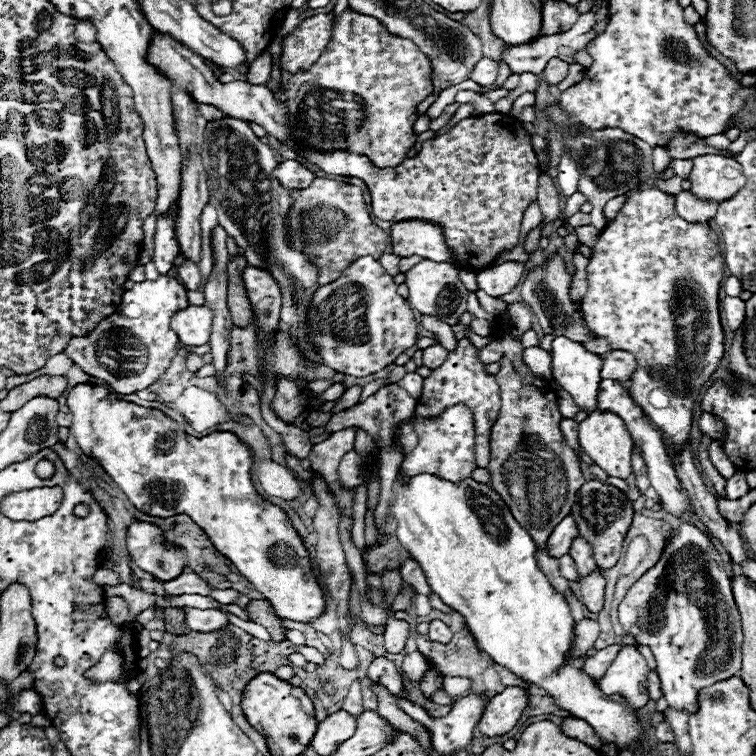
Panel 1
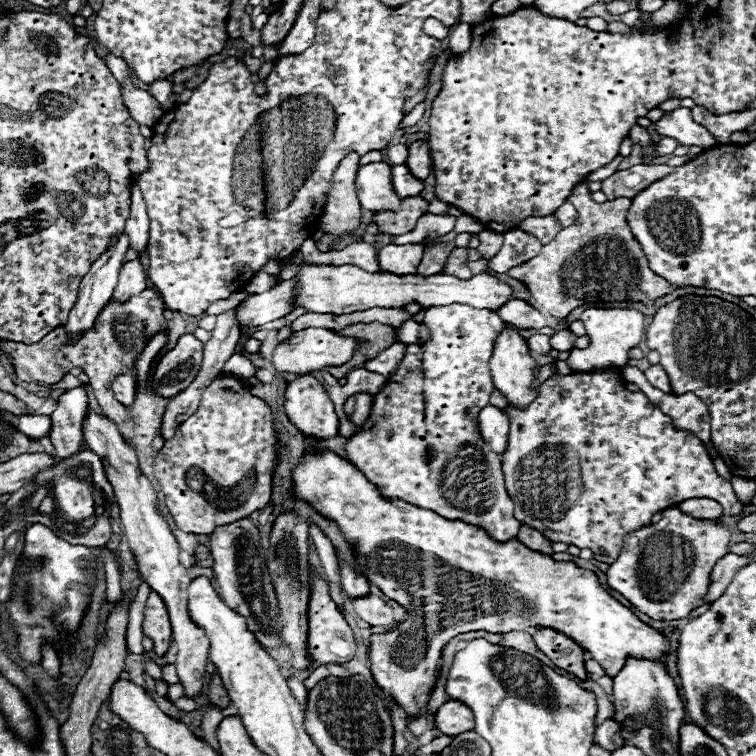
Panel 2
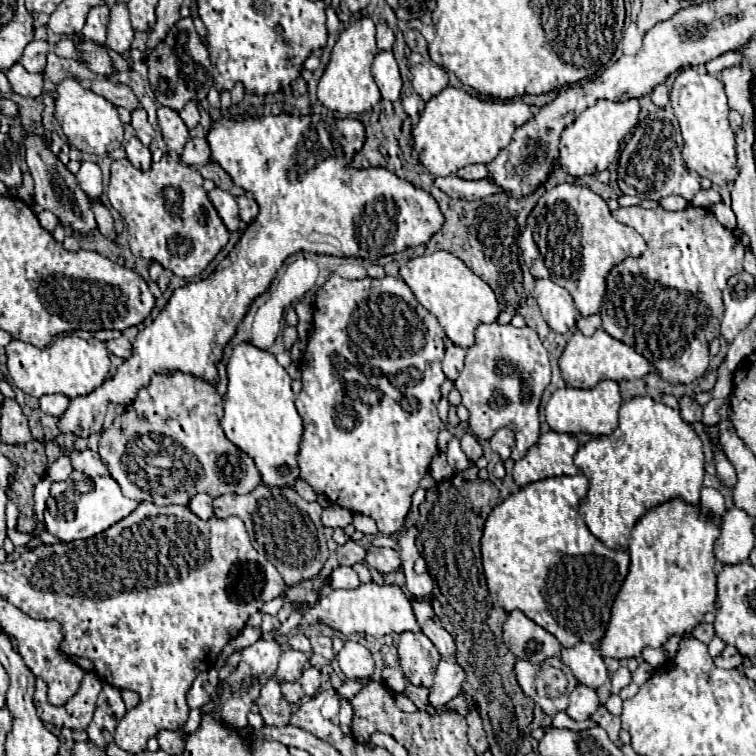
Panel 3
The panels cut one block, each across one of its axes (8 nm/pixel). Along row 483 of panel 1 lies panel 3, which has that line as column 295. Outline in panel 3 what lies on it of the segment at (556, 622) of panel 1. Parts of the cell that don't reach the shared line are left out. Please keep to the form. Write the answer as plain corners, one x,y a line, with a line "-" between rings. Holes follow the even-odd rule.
240,342
234,346
226,372
228,390
224,396
224,416
220,420
226,438
254,458
264,484
294,486
294,480
300,474
296,466
296,452
304,428
294,406
296,396
290,388
292,378
276,362
272,352
256,348
252,342

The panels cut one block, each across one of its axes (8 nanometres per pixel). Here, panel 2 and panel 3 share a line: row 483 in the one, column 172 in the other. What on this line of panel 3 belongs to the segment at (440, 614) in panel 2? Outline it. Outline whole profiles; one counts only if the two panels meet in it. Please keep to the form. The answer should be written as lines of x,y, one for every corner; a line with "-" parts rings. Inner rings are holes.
286,112
276,116
260,116
260,118
222,116
220,120
212,122
206,140
212,150
212,160
218,162
232,176
236,186
244,188
256,198
260,206
260,214
244,230
234,250
222,260
222,264
214,274
210,274
210,278
174,290
172,298
156,316
156,320
138,332
134,340
132,356
124,360
116,376
106,380
94,392
70,400
68,410
58,422
60,434
74,434
76,438
88,438
90,434
100,432
108,404
111,402
130,404
136,392
150,382
150,376
154,372
182,370
186,374
194,374
198,378
214,382
216,362
222,358
224,346
236,334
236,326
248,312
248,306
254,302
256,296
264,294
270,288
270,282
274,280
278,268
284,264
284,260
290,254
300,250
314,254
360,256
364,260
378,260
380,256
426,244
444,226
444,214
438,202
426,190
416,188
414,184
388,172
386,168
358,170
350,166
354,154
360,152
366,142
366,128
356,118
334,118
334,116
322,118
318,114
290,116
-
324,162
340,162
340,174
336,170
332,174
332,166
330,164
326,166
-
326,172
328,172
328,180
326,180
-
380,200
382,200
382,214
376,212

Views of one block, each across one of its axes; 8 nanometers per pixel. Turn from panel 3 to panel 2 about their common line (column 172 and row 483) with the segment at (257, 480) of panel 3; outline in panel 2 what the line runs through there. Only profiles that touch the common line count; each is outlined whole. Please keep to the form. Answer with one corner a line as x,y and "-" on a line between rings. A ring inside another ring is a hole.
450,304
428,308
424,324
430,330
430,340
406,346
402,362
372,398
368,420
356,434
346,438
346,456
364,472
382,496
428,508
448,520
480,526
490,538
508,542
518,536
522,524
514,518
514,502
504,486
500,458
484,444
478,428
478,414
490,404
490,394
496,390
490,374
490,356
494,340
500,334
500,328
504,328
504,320
492,310

